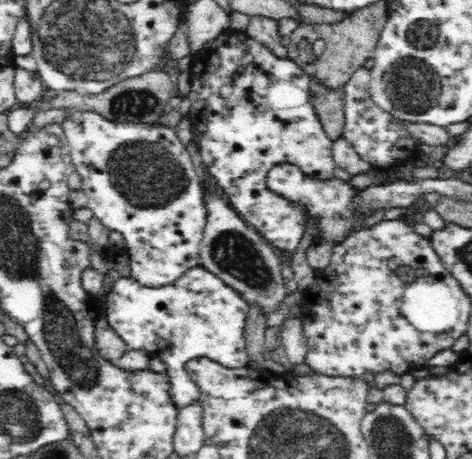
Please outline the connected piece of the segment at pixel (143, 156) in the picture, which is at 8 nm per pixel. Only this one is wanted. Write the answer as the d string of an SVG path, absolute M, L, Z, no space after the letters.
M70 110L63 118L60 126L64 130L68 147L71 151L71 158L74 162L76 171L81 176L81 191L87 196L87 206L93 211L94 216L111 231L119 232L123 236L124 252L128 253L129 266L131 267L130 276L133 277L141 286L145 288L159 288L161 286L169 286L179 280L189 272L197 268L201 264L200 242L203 236L206 212L204 207L204 197L201 191L200 180L195 172L193 160L187 151L187 147L181 143L177 137L177 133L167 125L135 125L127 123L115 123L99 116L93 112L82 112Z

